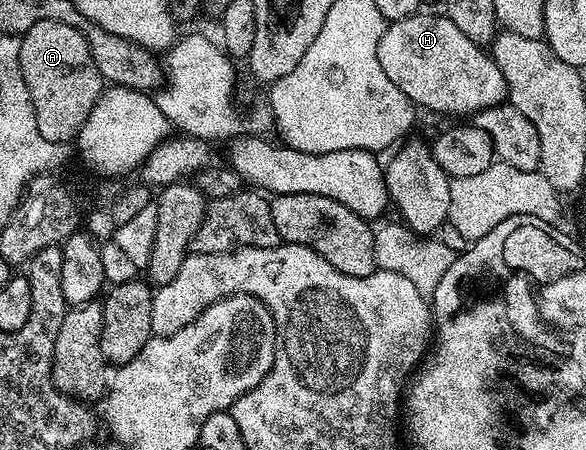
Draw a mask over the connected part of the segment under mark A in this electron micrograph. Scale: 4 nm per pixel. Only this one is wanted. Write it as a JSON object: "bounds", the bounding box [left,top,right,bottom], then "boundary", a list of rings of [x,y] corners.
{"bounds":[20,20,103,143],"boundary":[[[39,20],[20,39],[21,71],[27,92],[31,92],[39,133],[43,140],[72,143],[103,93],[103,79],[95,68],[91,48],[75,27],[59,20]]]}

